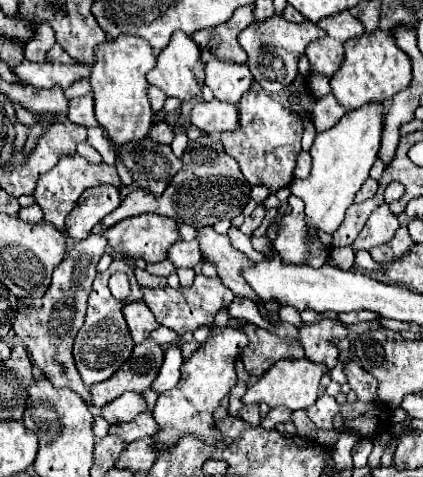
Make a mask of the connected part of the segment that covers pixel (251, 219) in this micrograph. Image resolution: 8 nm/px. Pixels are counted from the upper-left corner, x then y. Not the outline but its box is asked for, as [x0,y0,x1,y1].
[240,204,266,236]

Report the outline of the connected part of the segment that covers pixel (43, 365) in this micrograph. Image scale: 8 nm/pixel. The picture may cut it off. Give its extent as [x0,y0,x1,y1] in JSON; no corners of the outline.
[14,232,106,404]

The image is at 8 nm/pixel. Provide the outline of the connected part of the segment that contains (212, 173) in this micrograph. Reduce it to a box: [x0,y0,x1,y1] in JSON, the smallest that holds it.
[102,136,250,228]

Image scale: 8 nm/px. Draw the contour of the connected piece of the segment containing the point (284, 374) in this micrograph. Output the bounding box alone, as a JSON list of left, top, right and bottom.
[244,358,328,410]

